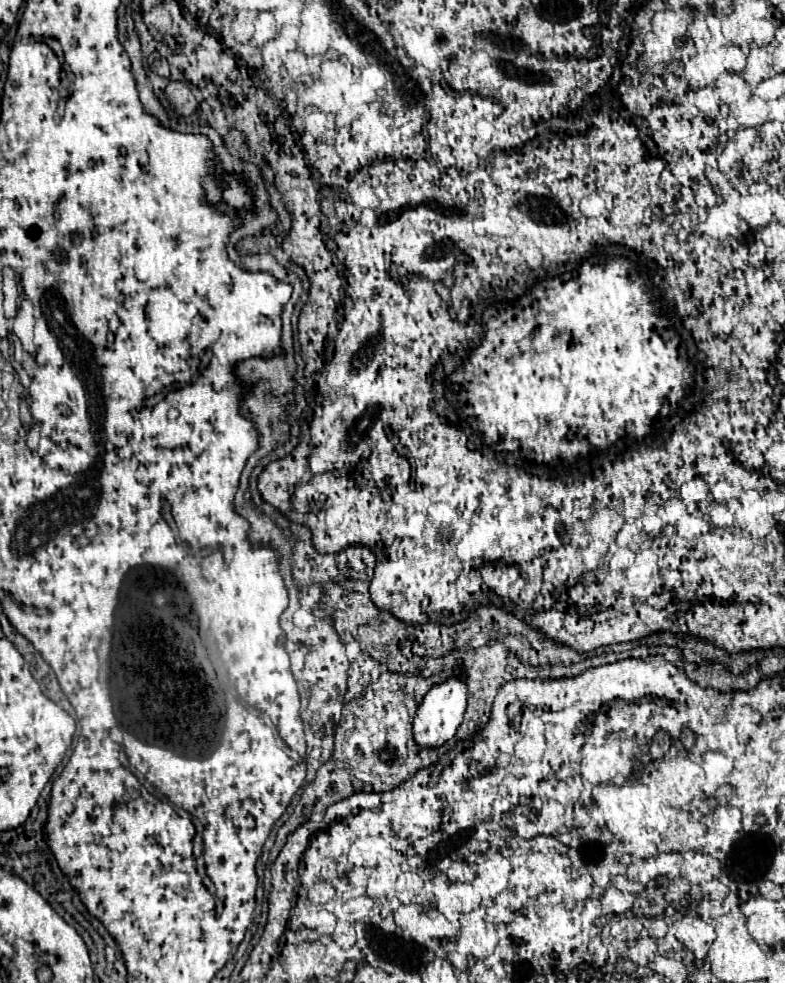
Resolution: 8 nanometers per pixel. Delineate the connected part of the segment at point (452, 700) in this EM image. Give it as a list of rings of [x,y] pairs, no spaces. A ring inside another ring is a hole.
[[[461,676],[449,678],[447,682],[433,686],[427,692],[427,696],[423,698],[423,702],[419,704],[415,720],[413,720],[415,744],[421,748],[437,748],[437,746],[443,746],[445,742],[449,742],[455,736],[459,724],[463,722],[465,704],[467,704],[467,686]]]

